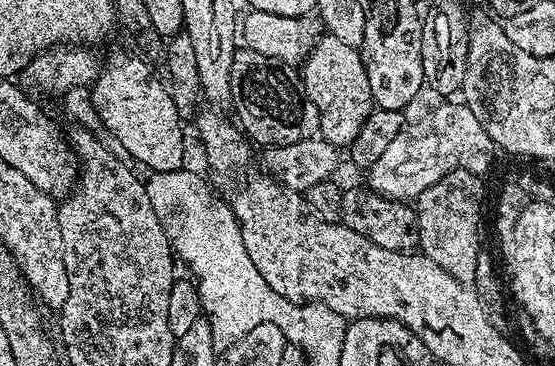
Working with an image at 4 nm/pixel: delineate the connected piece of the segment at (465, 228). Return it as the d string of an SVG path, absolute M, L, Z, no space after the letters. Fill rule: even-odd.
M458 169L446 174L422 191L414 201L416 239L419 252L426 254L442 271L465 283L476 280L480 245L480 204L484 201L484 185L479 176Z

